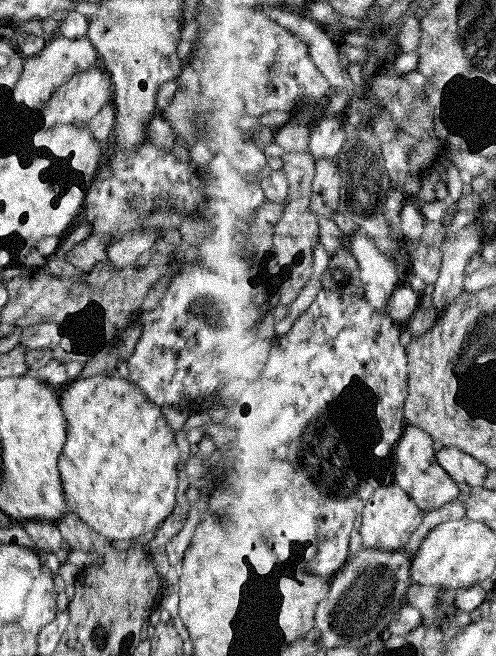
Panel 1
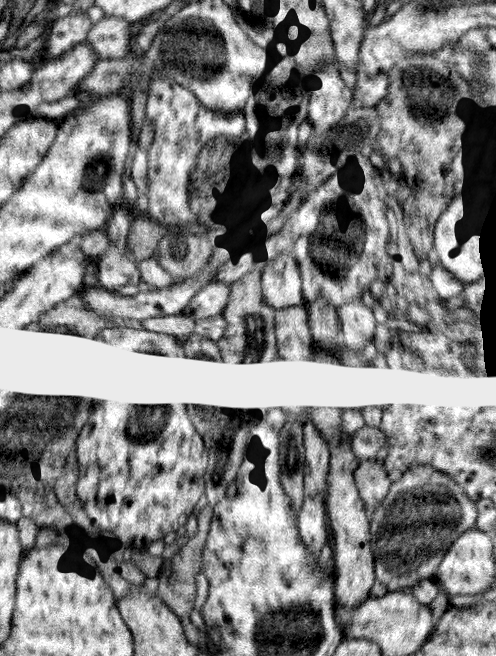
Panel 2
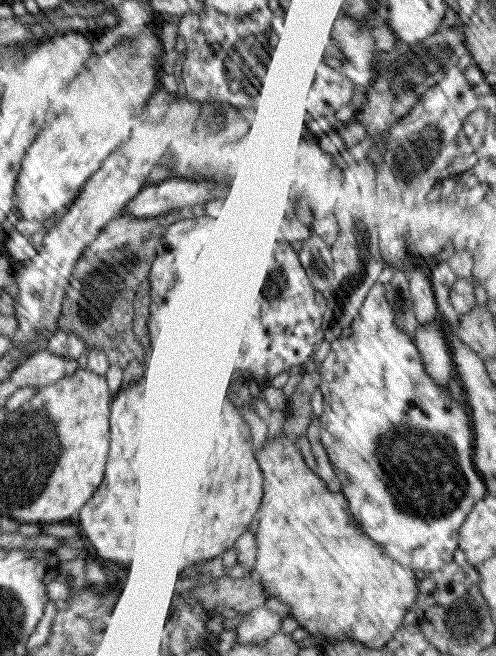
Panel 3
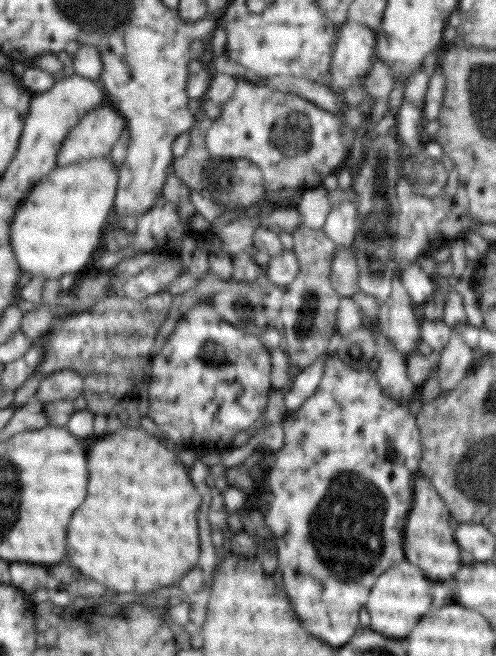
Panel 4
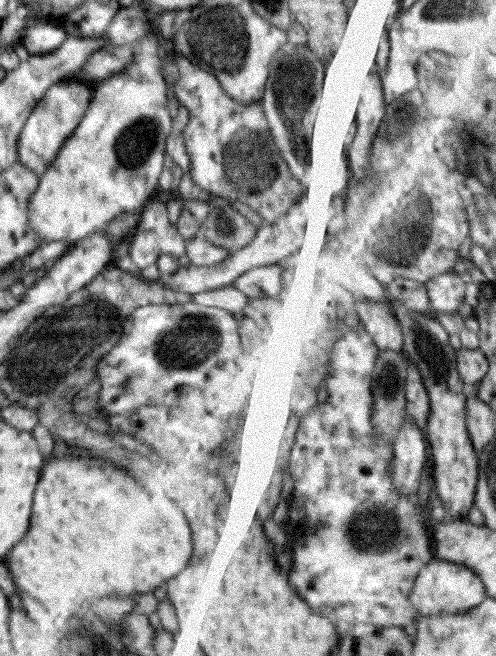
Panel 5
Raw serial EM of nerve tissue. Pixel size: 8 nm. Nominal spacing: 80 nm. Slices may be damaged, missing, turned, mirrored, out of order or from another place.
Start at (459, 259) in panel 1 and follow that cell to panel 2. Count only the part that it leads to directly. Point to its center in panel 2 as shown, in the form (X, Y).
(373, 483)

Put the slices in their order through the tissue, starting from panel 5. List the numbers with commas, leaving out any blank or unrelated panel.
5, 2, 3, 4, 1

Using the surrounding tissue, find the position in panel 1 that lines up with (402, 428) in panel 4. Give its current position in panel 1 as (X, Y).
(388, 362)

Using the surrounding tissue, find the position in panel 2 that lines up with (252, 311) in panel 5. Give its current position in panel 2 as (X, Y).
(205, 335)

